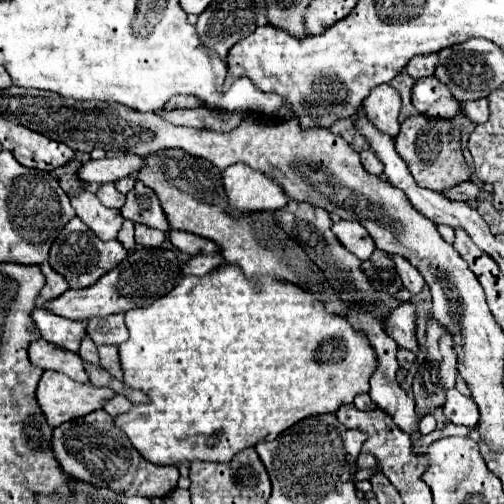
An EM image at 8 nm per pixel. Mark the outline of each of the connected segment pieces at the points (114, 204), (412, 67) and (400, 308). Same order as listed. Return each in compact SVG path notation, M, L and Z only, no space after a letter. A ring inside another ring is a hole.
M104 184L100 186L100 190L96 192L96 196L100 198L100 202L108 208L114 208L114 210L120 210L122 204L124 204L124 194L120 194L114 184Z
M438 54L414 56L414 58L408 62L406 70L408 70L408 74L410 74L414 80L418 80L418 78L424 78L424 76L434 74L436 64L438 64Z
M402 302L398 304L394 310L388 312L386 316L386 332L388 336L400 346L400 348L406 348L406 350L412 350L412 352L418 352L418 344L416 344L416 336L414 336L414 320L416 320L416 314L414 314L414 306L410 302Z

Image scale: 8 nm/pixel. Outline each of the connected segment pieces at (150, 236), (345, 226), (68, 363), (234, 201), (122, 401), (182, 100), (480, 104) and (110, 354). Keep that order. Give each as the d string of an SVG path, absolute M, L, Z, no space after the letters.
M136 224L136 244L144 248L158 248L166 240L166 234L154 228L148 228L144 224Z
M340 220L340 222L336 222L332 226L332 232L340 240L340 244L348 252L352 252L358 260L368 260L372 256L372 252L376 250L374 240L370 240L370 234L358 222L344 222L344 220Z
M42 338L34 340L28 348L28 358L34 366L42 370L56 370L62 372L76 382L88 382L88 376L84 372L82 358L76 352L66 352L62 348L54 348L52 344L44 344Z
M238 162L228 166L222 170L222 180L232 218L242 218L252 212L278 210L288 202L278 184L274 184L268 176L262 176L262 172L252 170L248 164Z
M116 394L114 400L108 400L108 402L106 402L104 410L106 410L110 416L118 416L118 414L130 410L130 402L128 402L122 394Z
M174 96L166 102L164 112L172 112L172 110L182 110L182 108L192 108L192 106L200 106L200 100L194 100L194 96Z
M486 98L460 104L460 112L462 112L466 118L470 118L474 124L486 122L486 120L488 120L488 104L486 104Z
M104 344L98 348L98 356L100 356L100 366L106 368L110 374L114 374L114 378L122 380L122 368L118 364L118 348L114 344Z

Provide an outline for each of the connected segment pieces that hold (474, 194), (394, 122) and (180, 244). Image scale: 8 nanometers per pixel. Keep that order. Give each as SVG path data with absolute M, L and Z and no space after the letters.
M468 180L468 182L462 182L462 184L452 186L446 192L446 196L454 196L454 200L470 202L470 200L476 200L478 198L478 192L480 192L480 186L476 186L472 180Z
M378 84L370 96L362 102L362 108L374 126L386 132L388 136L396 138L400 132L398 112L400 112L400 94L390 84Z
M170 230L170 242L174 244L174 248L178 248L180 252L186 254L204 254L204 252L218 252L218 246L206 238L200 238L196 234L190 232L182 232L182 230Z

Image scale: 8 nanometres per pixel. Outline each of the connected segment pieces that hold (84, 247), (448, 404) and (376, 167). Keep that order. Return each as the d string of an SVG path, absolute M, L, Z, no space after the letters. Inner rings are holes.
M72 218L62 228L60 236L54 240L48 262L58 274L62 274L66 278L70 288L84 288L84 286L92 286L104 272L112 270L124 258L126 258L126 250L118 240L104 242L98 236L94 236L94 232L90 232L90 228L86 228L86 224L82 220Z
M450 388L446 392L446 402L442 404L442 412L446 420L452 424L464 424L464 426L476 426L478 424L478 406L472 398L460 394L456 388Z
M362 150L360 152L360 160L362 160L362 166L364 166L364 170L368 174L372 174L372 176L380 176L382 174L382 166L378 164L378 158L374 156L374 152Z

